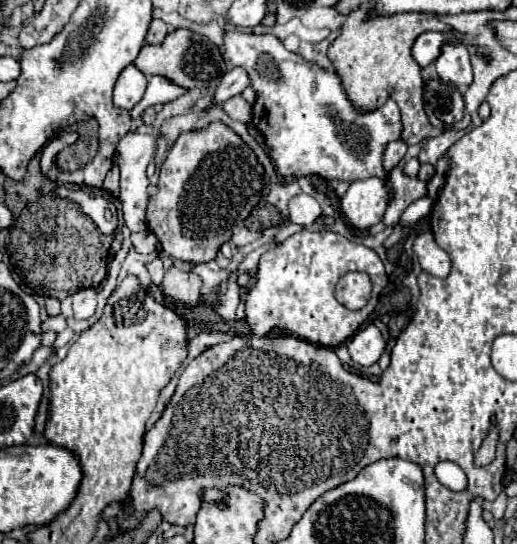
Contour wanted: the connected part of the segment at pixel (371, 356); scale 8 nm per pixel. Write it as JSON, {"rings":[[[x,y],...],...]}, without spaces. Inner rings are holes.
{"rings":[[[372,323],[366,325],[364,329],[360,329],[348,343],[350,357],[354,359],[354,363],[358,363],[362,367],[370,367],[370,365],[378,363],[384,349],[386,349],[386,343],[384,343],[378,327]]]}

